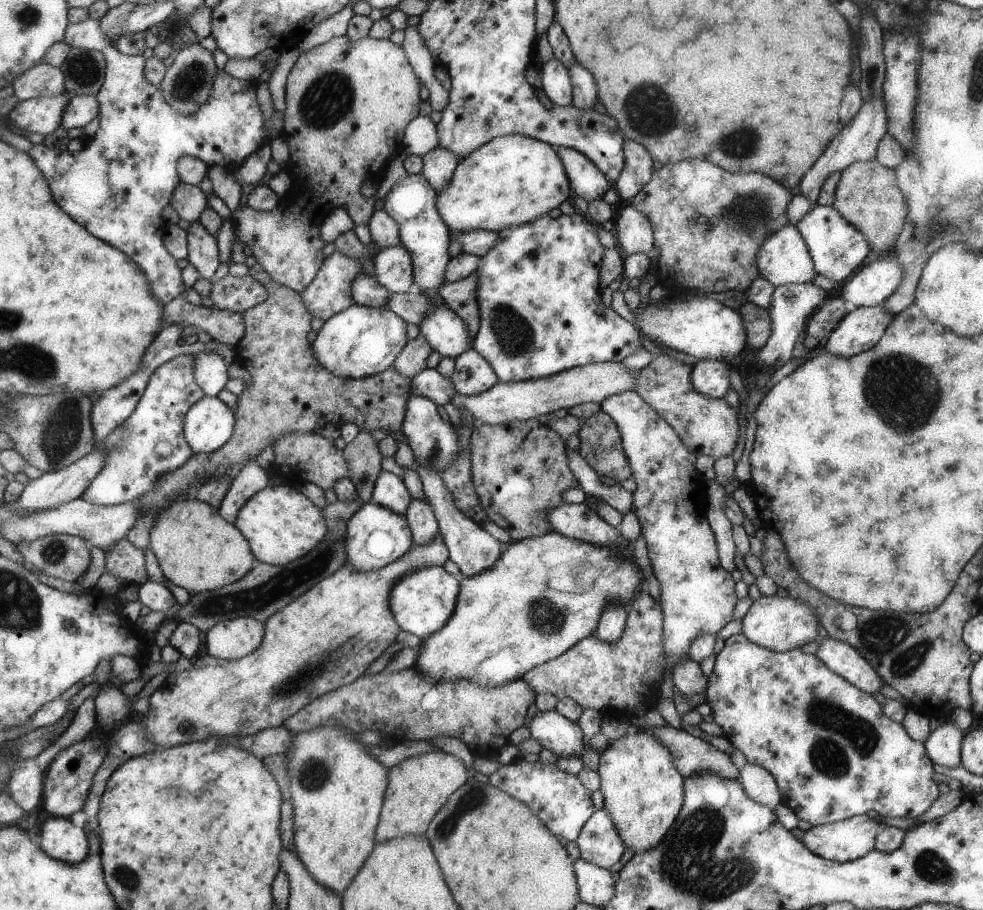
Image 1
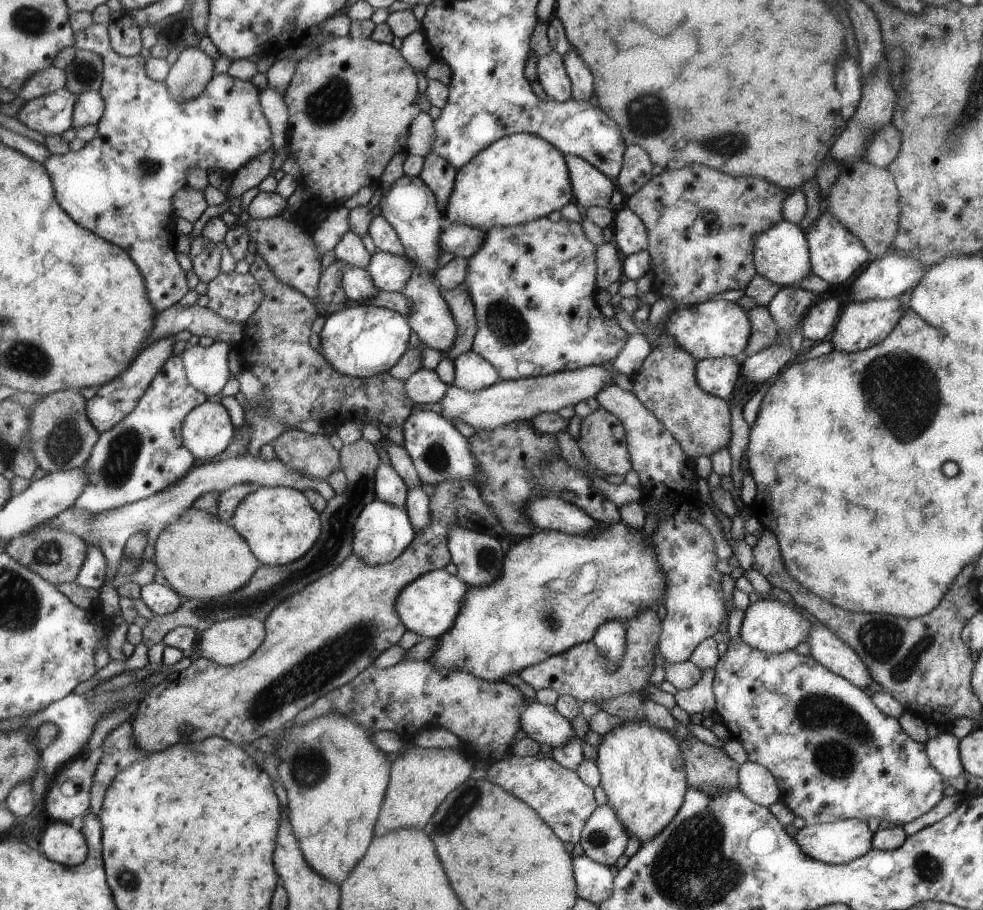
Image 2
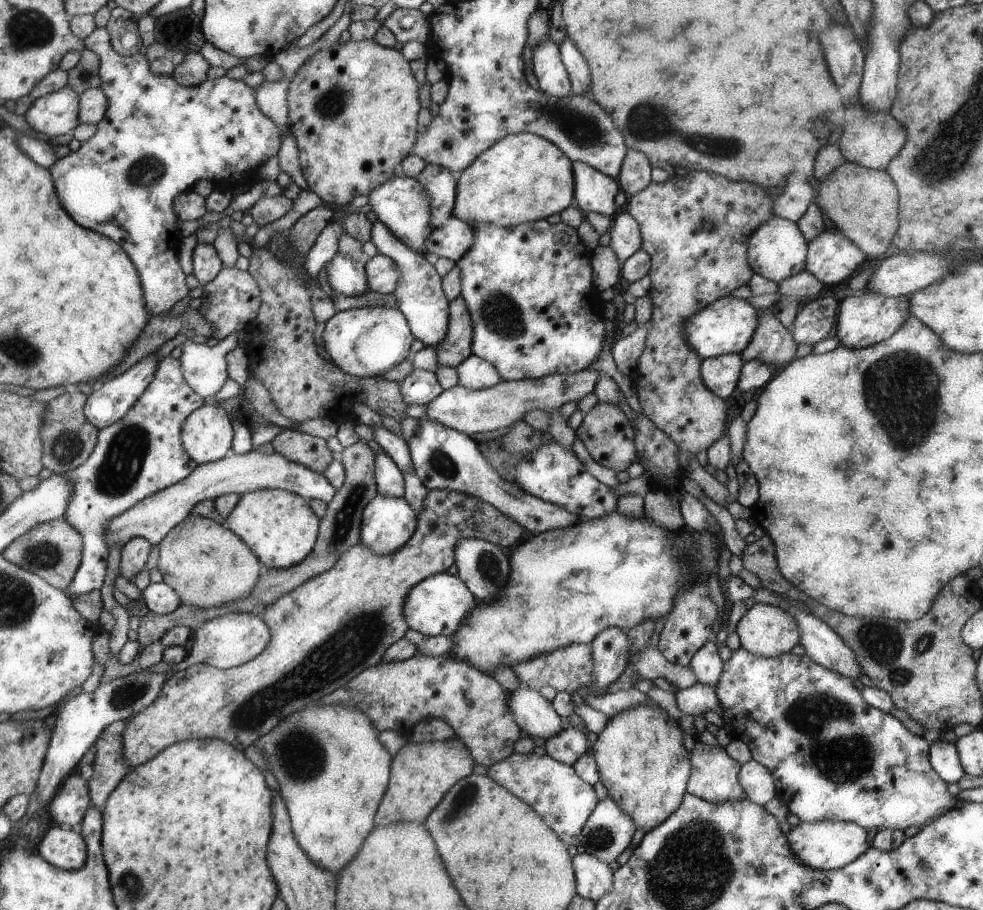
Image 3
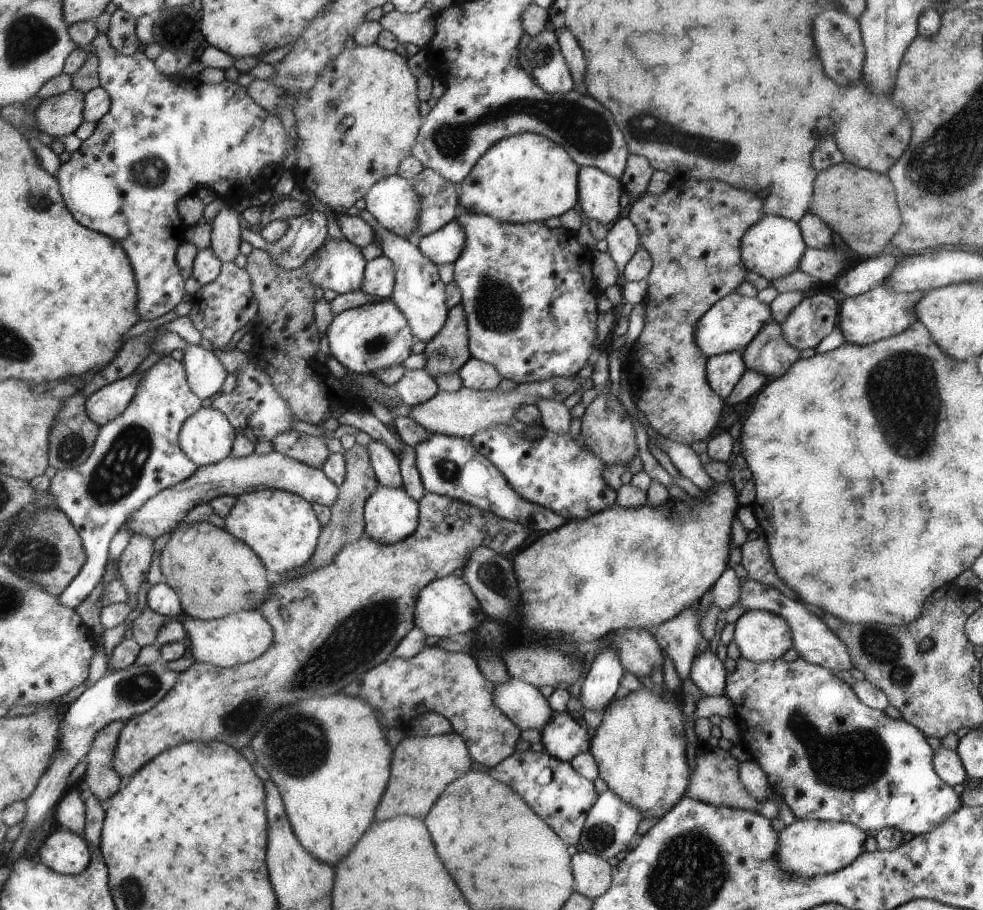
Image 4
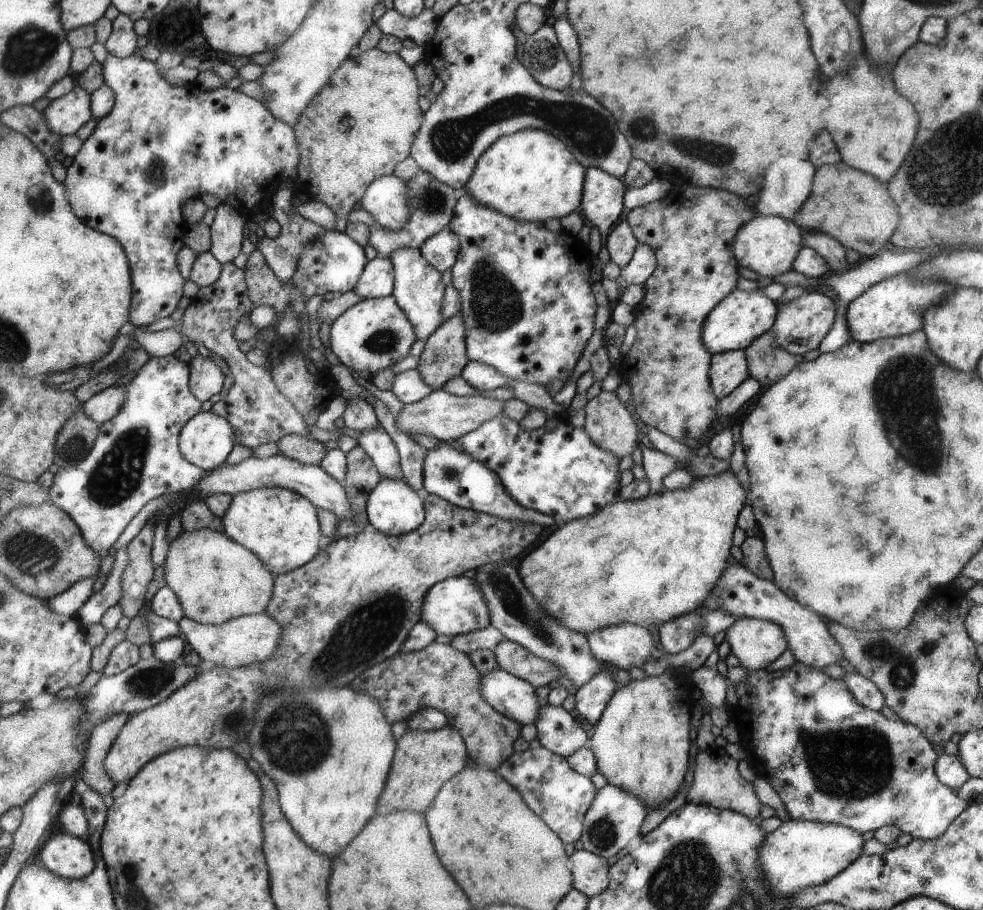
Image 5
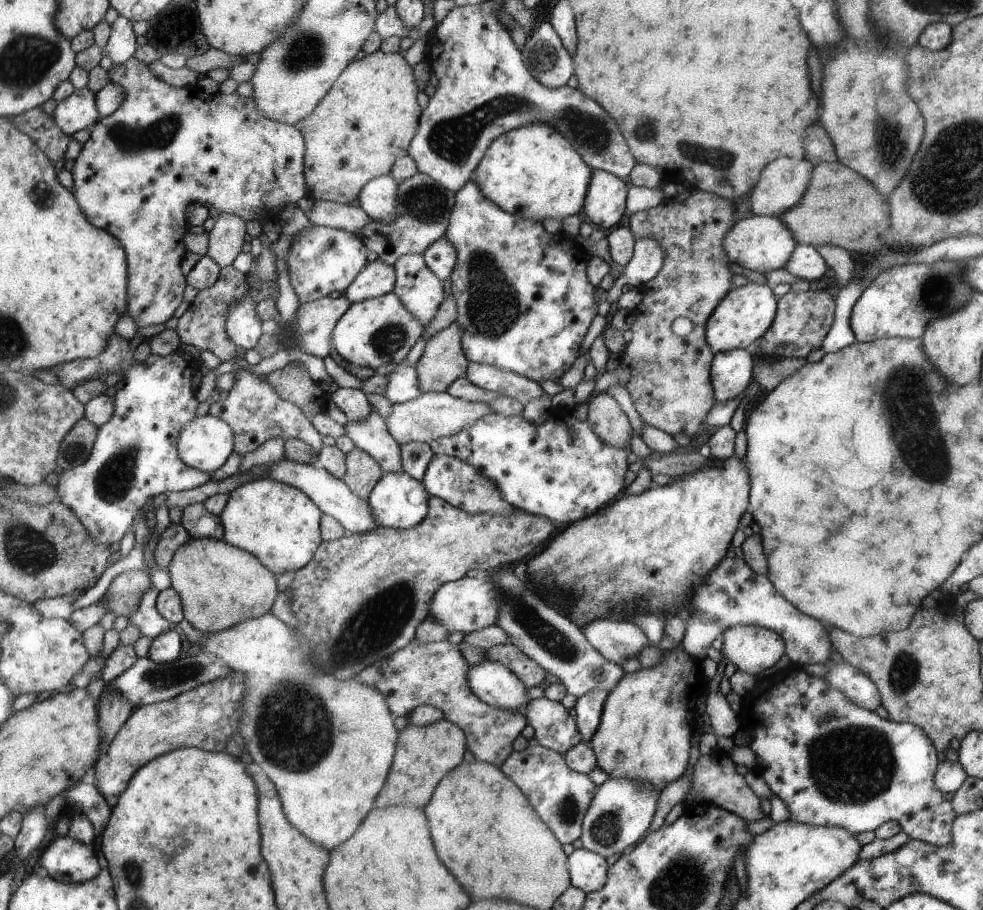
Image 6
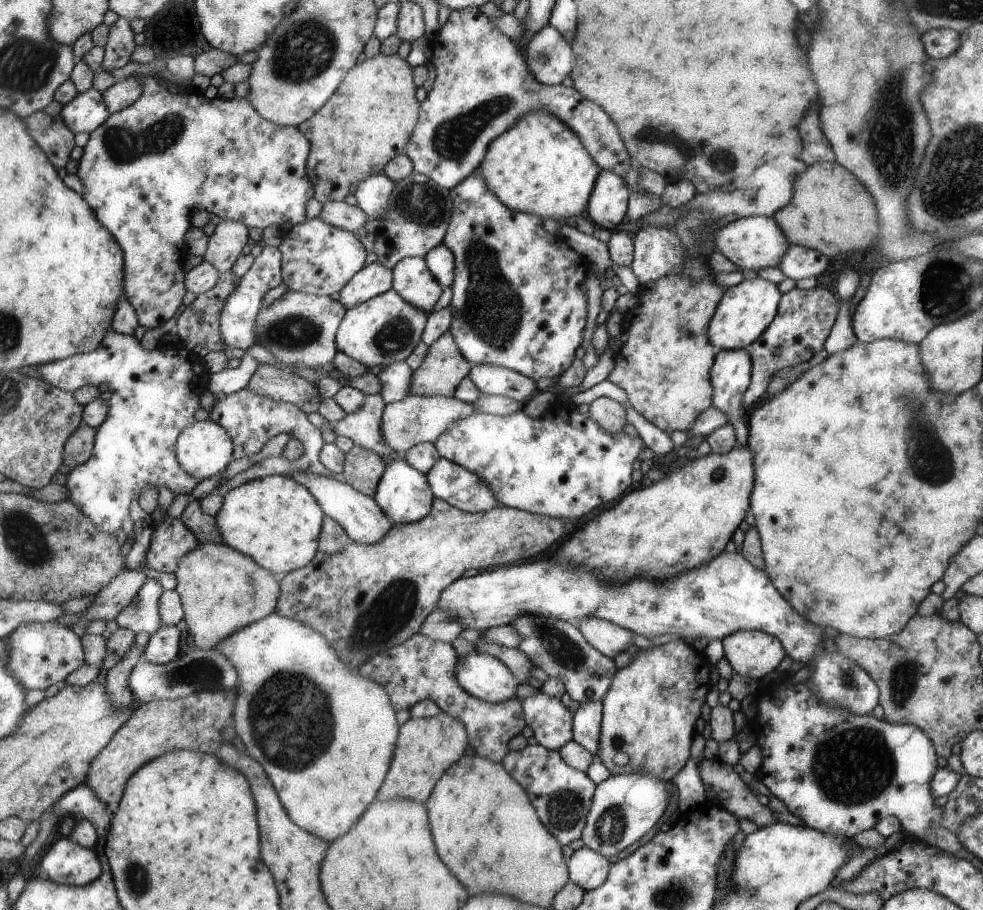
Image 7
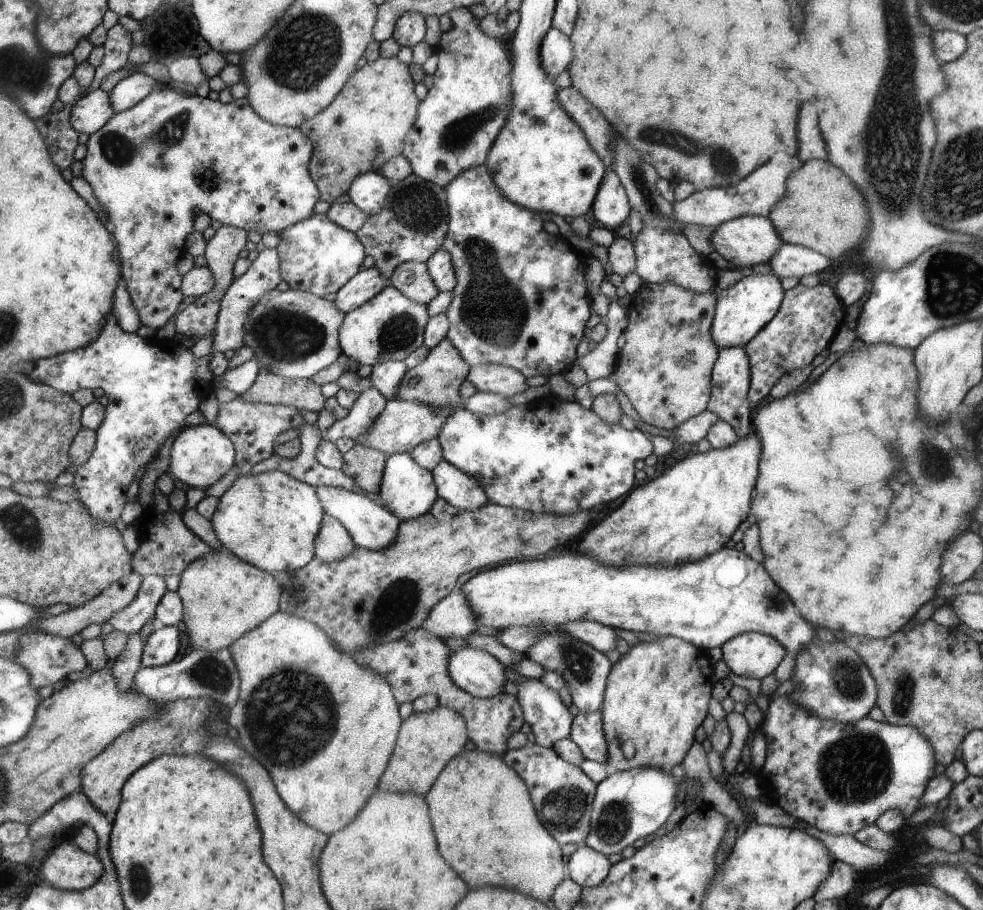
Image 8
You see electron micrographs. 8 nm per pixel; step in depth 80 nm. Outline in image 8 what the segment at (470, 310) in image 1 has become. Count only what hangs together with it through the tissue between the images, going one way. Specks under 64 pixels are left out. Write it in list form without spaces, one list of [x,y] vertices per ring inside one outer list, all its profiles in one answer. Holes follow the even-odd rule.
[[[445,336],[428,350],[425,358],[417,366],[407,370],[398,388],[398,394],[393,399],[416,400],[432,407],[457,408],[462,404],[458,390],[469,374],[470,368],[470,364],[462,359],[458,349]]]

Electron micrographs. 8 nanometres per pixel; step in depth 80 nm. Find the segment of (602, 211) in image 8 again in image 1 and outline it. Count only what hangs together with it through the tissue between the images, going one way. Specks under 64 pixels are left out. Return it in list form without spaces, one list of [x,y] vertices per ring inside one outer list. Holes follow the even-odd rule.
[[[569,147],[556,148],[559,158],[565,168],[566,176],[570,181],[570,190],[574,196],[583,198],[586,202],[593,199],[601,199],[603,192],[609,188],[606,176],[583,154]]]

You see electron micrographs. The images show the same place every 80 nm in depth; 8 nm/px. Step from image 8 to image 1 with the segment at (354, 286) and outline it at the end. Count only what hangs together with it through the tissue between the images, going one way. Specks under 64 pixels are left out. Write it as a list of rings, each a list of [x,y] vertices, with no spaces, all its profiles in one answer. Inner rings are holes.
[[[403,245],[377,251],[372,256],[372,263],[372,276],[390,293],[414,290],[413,258]]]

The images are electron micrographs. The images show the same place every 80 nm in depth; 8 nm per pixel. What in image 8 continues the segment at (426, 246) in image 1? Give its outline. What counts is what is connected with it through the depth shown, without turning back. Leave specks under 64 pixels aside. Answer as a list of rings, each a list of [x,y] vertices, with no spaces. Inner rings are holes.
[[[363,173],[355,178],[346,192],[350,202],[356,204],[367,216],[382,210],[382,204],[390,192],[391,182],[380,173]]]

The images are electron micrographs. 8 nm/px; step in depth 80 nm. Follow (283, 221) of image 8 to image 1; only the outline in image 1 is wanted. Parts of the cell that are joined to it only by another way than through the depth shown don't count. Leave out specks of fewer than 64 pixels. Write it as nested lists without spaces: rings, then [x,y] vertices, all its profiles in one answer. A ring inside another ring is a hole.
[[[89,17],[80,23],[71,23],[66,30],[66,38],[64,40],[70,47],[84,47],[90,50],[103,51],[106,56],[106,77],[101,90],[96,94],[97,100],[100,102],[100,124],[95,135],[88,140],[85,140],[85,144],[80,151],[70,153],[69,151],[60,151],[54,147],[47,147],[43,145],[33,145],[29,154],[34,158],[34,161],[38,164],[38,167],[43,171],[43,174],[48,178],[50,182],[50,189],[54,193],[55,200],[59,203],[59,206],[72,216],[79,224],[82,224],[93,236],[104,240],[107,244],[111,244],[115,248],[126,252],[146,273],[152,284],[154,295],[164,304],[170,303],[176,296],[183,294],[187,289],[183,278],[182,268],[179,268],[177,259],[173,258],[169,254],[169,250],[165,248],[165,234],[167,234],[168,224],[163,220],[163,210],[165,206],[170,204],[173,198],[173,193],[179,183],[182,182],[178,173],[178,162],[182,156],[189,155],[204,160],[208,165],[224,165],[228,167],[241,166],[248,156],[251,156],[255,150],[261,148],[261,144],[267,142],[267,132],[265,132],[265,120],[263,120],[263,112],[261,112],[261,106],[259,106],[259,100],[257,100],[257,86],[251,84],[251,82],[245,82],[227,74],[224,70],[218,74],[216,81],[213,83],[211,96],[209,100],[201,106],[201,108],[191,116],[185,116],[180,112],[177,112],[165,98],[163,91],[157,85],[149,82],[146,79],[146,59],[142,55],[126,55],[122,53],[115,45],[114,42],[103,32],[102,24],[100,20],[95,20]]]

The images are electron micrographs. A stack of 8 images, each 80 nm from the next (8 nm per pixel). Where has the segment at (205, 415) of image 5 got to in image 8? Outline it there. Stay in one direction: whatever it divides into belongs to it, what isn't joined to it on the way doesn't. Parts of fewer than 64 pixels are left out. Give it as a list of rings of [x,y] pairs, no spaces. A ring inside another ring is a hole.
[[[213,424],[187,426],[175,438],[169,465],[169,475],[183,481],[186,486],[205,487],[215,484],[219,478],[223,478],[236,464],[236,446],[234,441],[227,436],[219,426]]]

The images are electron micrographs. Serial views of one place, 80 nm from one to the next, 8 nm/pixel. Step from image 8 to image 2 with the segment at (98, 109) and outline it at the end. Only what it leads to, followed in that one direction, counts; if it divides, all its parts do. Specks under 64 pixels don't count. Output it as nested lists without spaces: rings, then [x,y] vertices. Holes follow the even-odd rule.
[[[65,87],[52,95],[31,100],[19,111],[17,119],[44,136],[61,135],[73,128],[77,99],[78,96]]]

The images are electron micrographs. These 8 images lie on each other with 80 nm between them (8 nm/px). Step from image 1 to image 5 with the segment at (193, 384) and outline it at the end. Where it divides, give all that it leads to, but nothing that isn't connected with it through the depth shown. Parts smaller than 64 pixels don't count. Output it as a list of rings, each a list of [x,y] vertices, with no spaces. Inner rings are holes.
[[[173,355],[150,357],[127,384],[127,398],[122,410],[115,418],[101,425],[90,456],[81,464],[60,469],[54,475],[54,483],[49,488],[50,502],[71,515],[85,540],[102,558],[109,556],[109,550],[119,536],[151,500],[191,490],[207,474],[206,470],[188,461],[180,447],[183,427],[201,412],[202,400],[192,391],[190,376],[189,362],[182,362]],[[95,576],[78,580],[70,589],[49,600],[50,609],[60,615],[75,616],[95,592],[94,586],[98,578],[99,576]]]

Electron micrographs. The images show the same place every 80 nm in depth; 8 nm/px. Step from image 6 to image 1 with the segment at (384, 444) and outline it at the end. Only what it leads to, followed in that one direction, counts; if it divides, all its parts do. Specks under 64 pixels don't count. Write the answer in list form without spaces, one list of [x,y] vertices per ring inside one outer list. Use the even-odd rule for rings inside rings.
[[[381,470],[374,482],[374,490],[369,502],[374,505],[381,505],[389,509],[392,513],[403,515],[412,496],[409,494],[405,483],[389,471]]]

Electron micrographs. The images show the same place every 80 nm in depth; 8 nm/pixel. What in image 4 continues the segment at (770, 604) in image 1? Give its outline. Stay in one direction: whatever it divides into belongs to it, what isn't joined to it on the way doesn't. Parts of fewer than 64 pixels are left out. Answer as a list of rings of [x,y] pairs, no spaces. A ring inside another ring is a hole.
[[[746,610],[734,622],[732,641],[741,657],[756,663],[772,661],[792,647],[791,628],[775,613]]]

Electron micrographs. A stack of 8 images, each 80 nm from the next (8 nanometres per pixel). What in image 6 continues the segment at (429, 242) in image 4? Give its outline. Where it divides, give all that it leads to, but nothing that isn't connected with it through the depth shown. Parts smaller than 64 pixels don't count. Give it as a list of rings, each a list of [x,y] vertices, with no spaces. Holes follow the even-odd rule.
[[[444,236],[435,239],[423,252],[423,258],[427,268],[442,281],[451,274],[457,252],[455,247]]]

